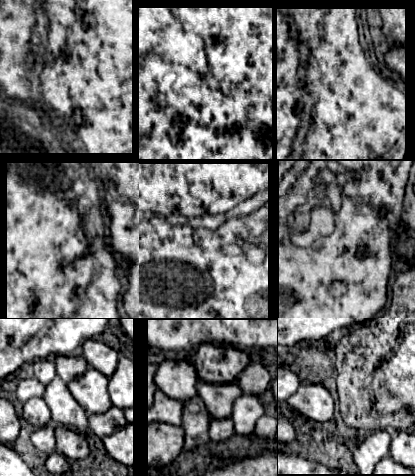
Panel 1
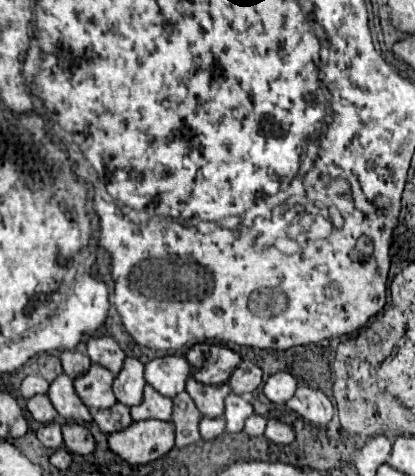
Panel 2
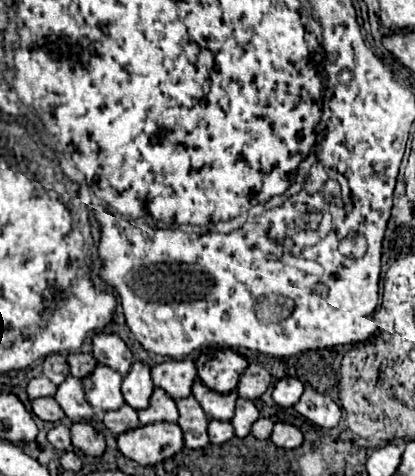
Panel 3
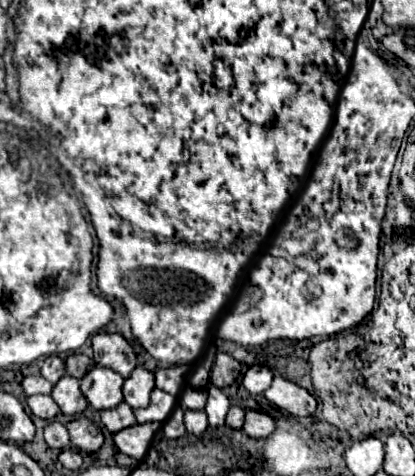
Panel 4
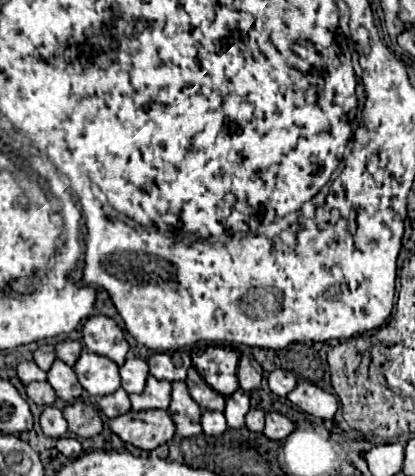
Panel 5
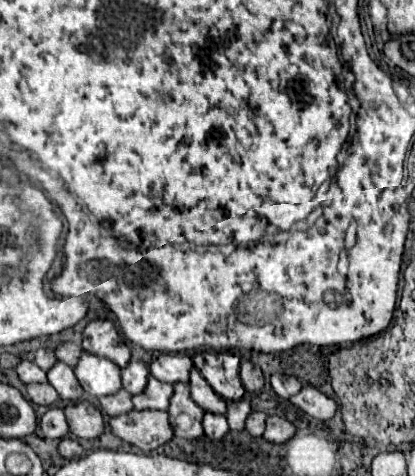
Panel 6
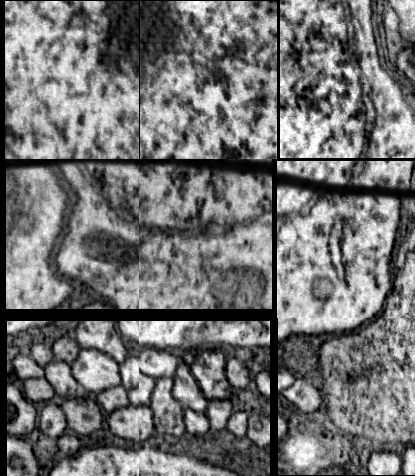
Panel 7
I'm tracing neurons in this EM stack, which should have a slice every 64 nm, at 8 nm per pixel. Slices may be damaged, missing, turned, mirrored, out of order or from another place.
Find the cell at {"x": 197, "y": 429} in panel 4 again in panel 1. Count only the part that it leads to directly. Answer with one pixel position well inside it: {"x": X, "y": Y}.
{"x": 220, "y": 430}

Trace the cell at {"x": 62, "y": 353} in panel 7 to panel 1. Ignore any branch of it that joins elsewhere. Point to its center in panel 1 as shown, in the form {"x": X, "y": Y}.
{"x": 68, "y": 368}

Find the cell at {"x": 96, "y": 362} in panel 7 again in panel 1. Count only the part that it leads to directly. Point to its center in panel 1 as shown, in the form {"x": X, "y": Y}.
{"x": 91, "y": 392}

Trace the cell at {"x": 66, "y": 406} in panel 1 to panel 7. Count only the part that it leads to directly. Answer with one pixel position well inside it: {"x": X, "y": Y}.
{"x": 57, "y": 373}

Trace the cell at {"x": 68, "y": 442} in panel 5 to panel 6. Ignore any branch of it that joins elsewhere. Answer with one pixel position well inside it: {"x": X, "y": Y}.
{"x": 70, "y": 448}

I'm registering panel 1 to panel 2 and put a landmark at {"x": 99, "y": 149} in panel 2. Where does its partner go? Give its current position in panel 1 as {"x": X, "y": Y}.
{"x": 92, "y": 143}

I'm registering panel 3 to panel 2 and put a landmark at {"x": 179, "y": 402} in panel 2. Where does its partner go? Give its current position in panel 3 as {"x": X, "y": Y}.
{"x": 188, "y": 406}

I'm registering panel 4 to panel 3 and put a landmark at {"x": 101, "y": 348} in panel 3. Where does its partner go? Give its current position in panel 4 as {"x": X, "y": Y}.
{"x": 105, "y": 351}

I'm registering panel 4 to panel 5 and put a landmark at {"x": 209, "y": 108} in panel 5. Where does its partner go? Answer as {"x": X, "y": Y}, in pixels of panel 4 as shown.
{"x": 216, "y": 120}

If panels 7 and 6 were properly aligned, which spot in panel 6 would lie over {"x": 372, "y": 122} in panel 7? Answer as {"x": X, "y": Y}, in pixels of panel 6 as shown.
{"x": 361, "y": 112}

